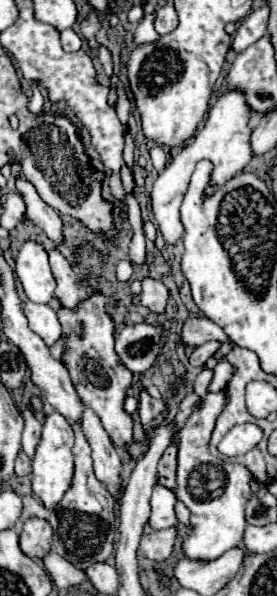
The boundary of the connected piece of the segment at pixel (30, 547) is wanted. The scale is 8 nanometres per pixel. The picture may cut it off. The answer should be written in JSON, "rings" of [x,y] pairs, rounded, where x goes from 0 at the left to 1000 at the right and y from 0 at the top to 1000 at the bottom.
{"rings":[[[101,871],[72,894],[72,921],[108,938],[159,938],[188,918],[188,884],[159,871]]]}

